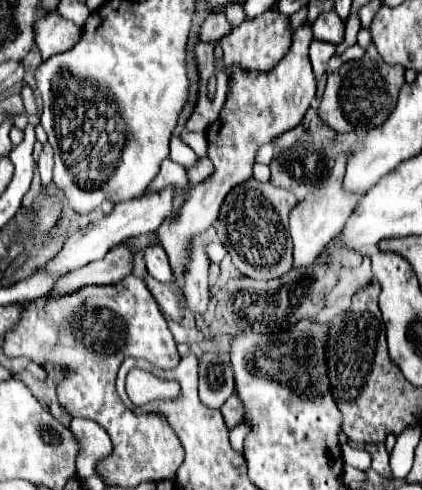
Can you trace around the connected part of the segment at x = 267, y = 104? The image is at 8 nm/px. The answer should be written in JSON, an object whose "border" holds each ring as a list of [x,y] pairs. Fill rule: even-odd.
{"border":[[[301,24],[293,32],[293,44],[289,48],[289,54],[271,72],[245,72],[239,68],[227,70],[231,74],[231,90],[229,90],[227,102],[219,118],[206,132],[209,136],[209,158],[215,164],[215,174],[207,182],[195,184],[179,216],[173,222],[161,224],[161,228],[157,230],[159,242],[169,256],[169,264],[175,274],[175,284],[181,292],[179,296],[181,306],[187,306],[183,286],[185,286],[187,270],[189,270],[193,238],[205,232],[207,228],[215,226],[221,204],[225,196],[229,194],[229,190],[251,178],[251,166],[253,166],[257,148],[271,142],[285,130],[295,128],[315,98],[317,84],[315,84],[315,76],[313,76],[309,54],[307,54],[311,40],[313,40],[311,24]]]}

